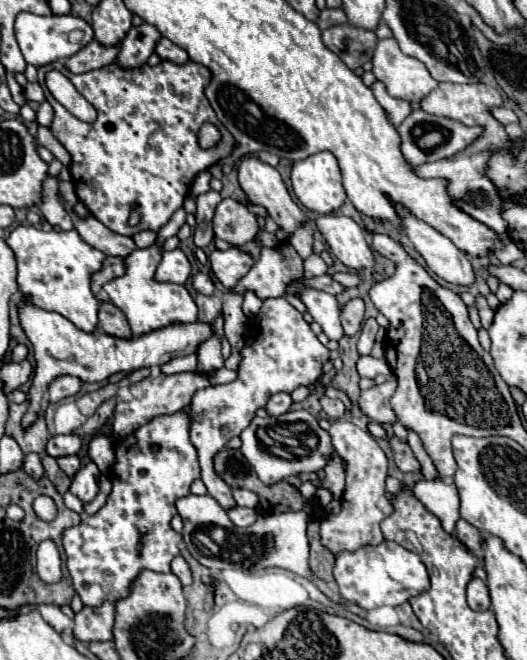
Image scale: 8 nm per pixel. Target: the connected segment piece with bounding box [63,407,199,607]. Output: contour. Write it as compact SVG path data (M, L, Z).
M185 407L171 415L159 415L125 437L115 447L113 491L105 507L63 533L67 569L83 605L99 607L103 601L115 603L127 597L133 581L145 569L155 573L171 571L169 565L179 555L181 543L181 535L169 525L177 513L175 501L185 497L193 479L199 477L189 427L189 407Z

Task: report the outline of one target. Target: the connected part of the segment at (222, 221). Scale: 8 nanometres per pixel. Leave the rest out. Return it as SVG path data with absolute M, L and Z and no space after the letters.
M223 199L213 217L213 233L215 237L227 241L229 245L243 245L251 241L257 235L259 223L255 215L247 211L243 203L237 203L235 199Z

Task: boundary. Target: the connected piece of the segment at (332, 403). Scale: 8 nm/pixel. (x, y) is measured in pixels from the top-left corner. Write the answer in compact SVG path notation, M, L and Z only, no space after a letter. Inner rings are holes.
M323 397L323 399L321 399L321 407L323 407L323 411L325 411L331 419L339 419L339 417L343 417L343 413L345 413L345 405L343 405L343 401L339 401L339 399Z

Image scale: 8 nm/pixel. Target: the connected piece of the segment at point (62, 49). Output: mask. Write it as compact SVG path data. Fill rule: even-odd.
M21 12L17 15L14 24L15 37L19 47L21 47L21 53L25 57L25 61L33 67L43 67L43 65L49 65L53 61L59 61L59 59L67 59L71 55L75 55L81 47L85 47L87 43L93 41L93 29L87 21L75 17L75 15L49 15L49 17L39 17L29 12ZM79 31L83 33L83 37L79 35L70 35L71 32Z

